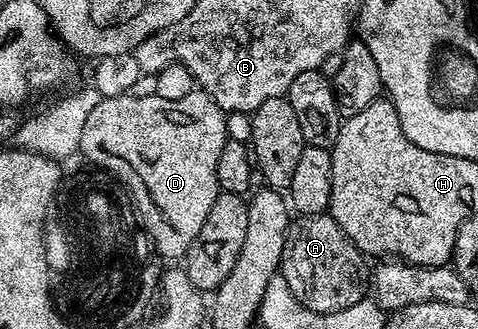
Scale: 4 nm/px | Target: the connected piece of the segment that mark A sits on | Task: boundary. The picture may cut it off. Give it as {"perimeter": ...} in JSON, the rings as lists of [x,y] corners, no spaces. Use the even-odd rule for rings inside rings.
{"perimeter":[[[329,215],[317,217],[295,216],[290,222],[282,252],[281,275],[287,280],[292,295],[304,309],[314,312],[335,313],[352,307],[368,297],[367,258],[344,235],[344,231]]]}

